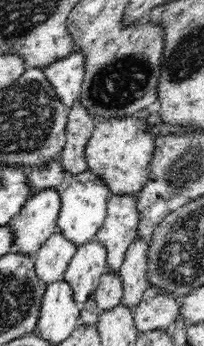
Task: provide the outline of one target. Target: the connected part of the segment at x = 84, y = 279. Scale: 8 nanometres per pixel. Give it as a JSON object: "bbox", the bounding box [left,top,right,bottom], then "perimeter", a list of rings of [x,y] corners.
{"bbox":[65,239,109,302],"perimeter":[[[99,239],[80,244],[65,272],[65,281],[75,289],[75,301],[87,302],[97,290],[101,276],[109,272],[108,250]]]}

